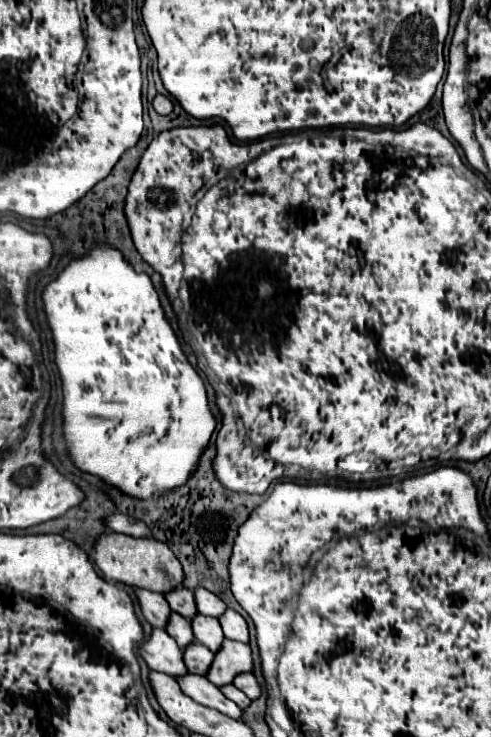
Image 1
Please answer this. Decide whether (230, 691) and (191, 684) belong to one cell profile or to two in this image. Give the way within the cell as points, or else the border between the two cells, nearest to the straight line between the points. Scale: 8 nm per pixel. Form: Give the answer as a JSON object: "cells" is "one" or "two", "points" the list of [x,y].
{"cells":"two","points":[[220,688],[220,691],[230,701],[236,703],[236,705],[242,710]]}

